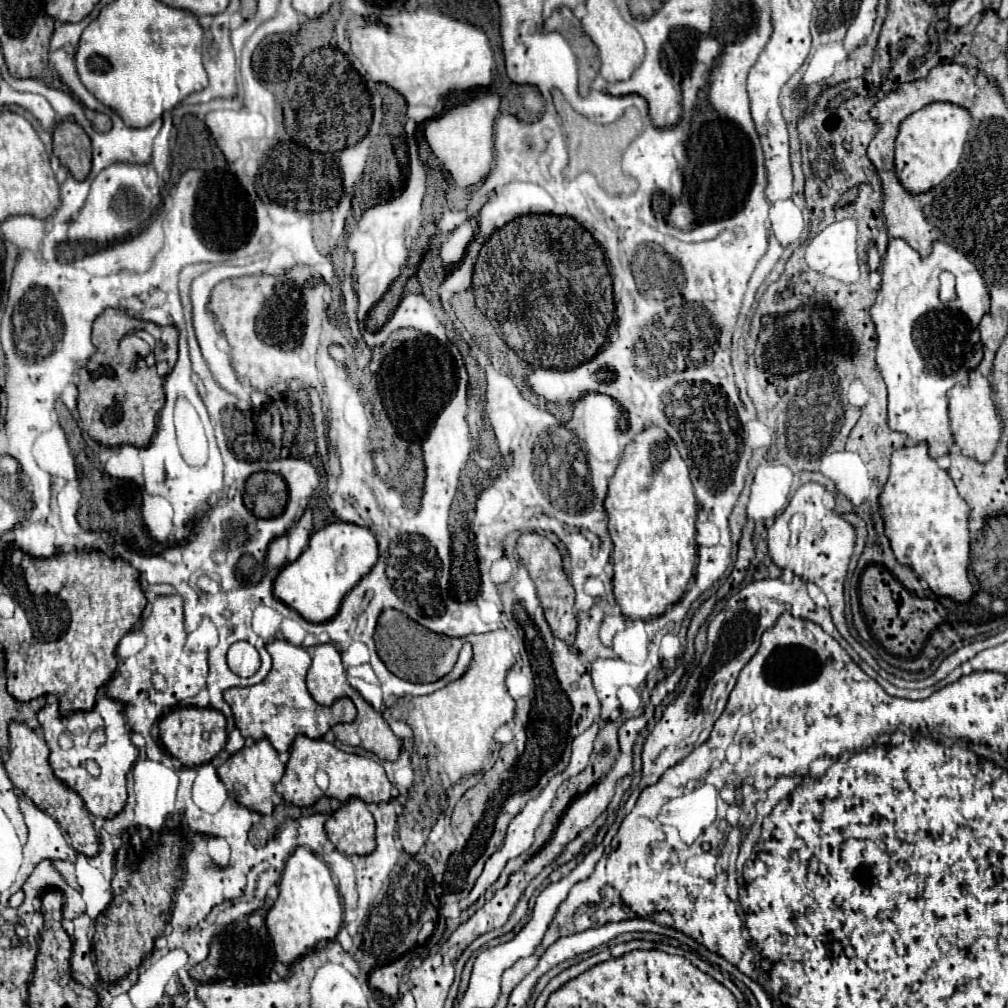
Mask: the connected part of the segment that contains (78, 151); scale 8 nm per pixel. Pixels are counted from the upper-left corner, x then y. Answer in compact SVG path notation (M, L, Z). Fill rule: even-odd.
M61 121L53 131L53 153L75 179L85 179L91 169L91 141L75 121Z

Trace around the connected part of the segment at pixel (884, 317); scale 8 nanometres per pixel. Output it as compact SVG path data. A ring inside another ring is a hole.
M889 239L887 253L883 257L883 281L877 293L877 299L871 307L871 317L877 329L877 367L889 391L889 407L887 407L887 423L893 431L905 433L913 443L925 441L929 445L929 455L939 457L949 451L953 445L953 433L949 427L949 403L947 391L969 379L973 367L981 363L983 351L977 347L981 337L977 333L977 325L983 315L989 311L989 289L985 279L977 271L977 267L951 245L943 241L933 243L933 251L927 257L921 257L911 245L901 239ZM949 271L957 279L957 297L953 301L939 299L939 275Z

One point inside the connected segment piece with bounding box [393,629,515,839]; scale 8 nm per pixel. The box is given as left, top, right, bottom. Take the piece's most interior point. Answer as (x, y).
(452, 728)

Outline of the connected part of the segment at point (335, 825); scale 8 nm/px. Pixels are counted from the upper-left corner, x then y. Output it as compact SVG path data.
M349 799L347 805L329 815L325 823L331 843L347 855L369 855L375 851L375 819L361 799Z

